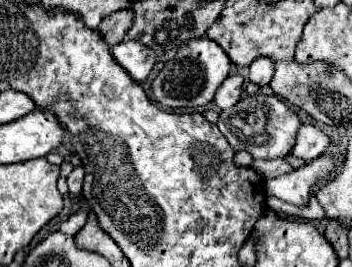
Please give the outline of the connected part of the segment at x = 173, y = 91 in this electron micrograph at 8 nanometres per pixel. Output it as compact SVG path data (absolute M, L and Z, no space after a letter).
M208 37L192 39L156 75L156 79L152 81L152 95L162 107L172 107L172 109L202 107L214 99L216 89L230 75L230 71L232 71L232 61L230 57L226 57L226 53L222 53L222 47L218 47Z

